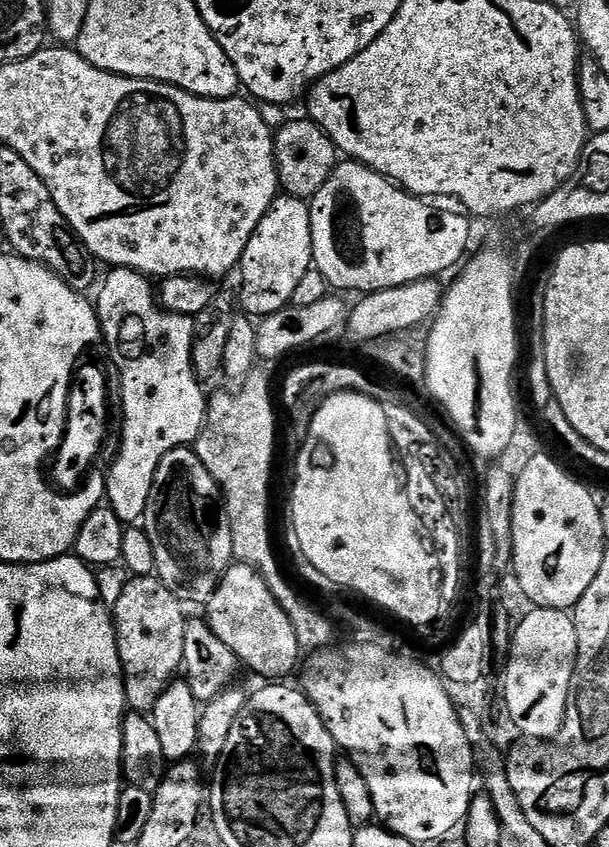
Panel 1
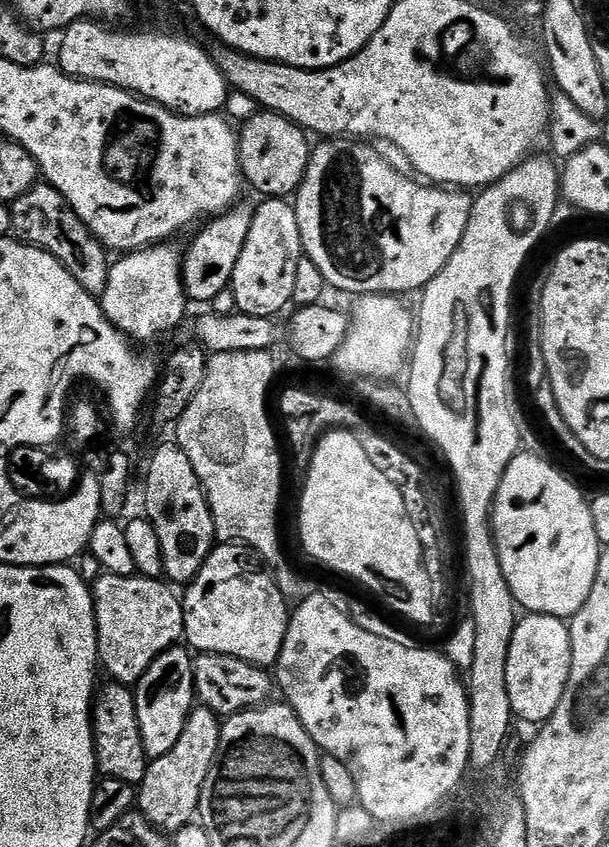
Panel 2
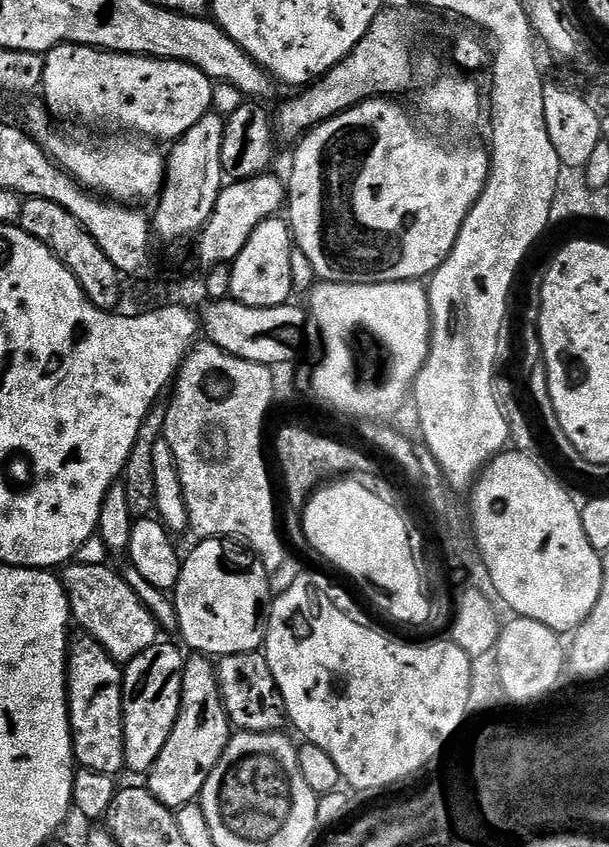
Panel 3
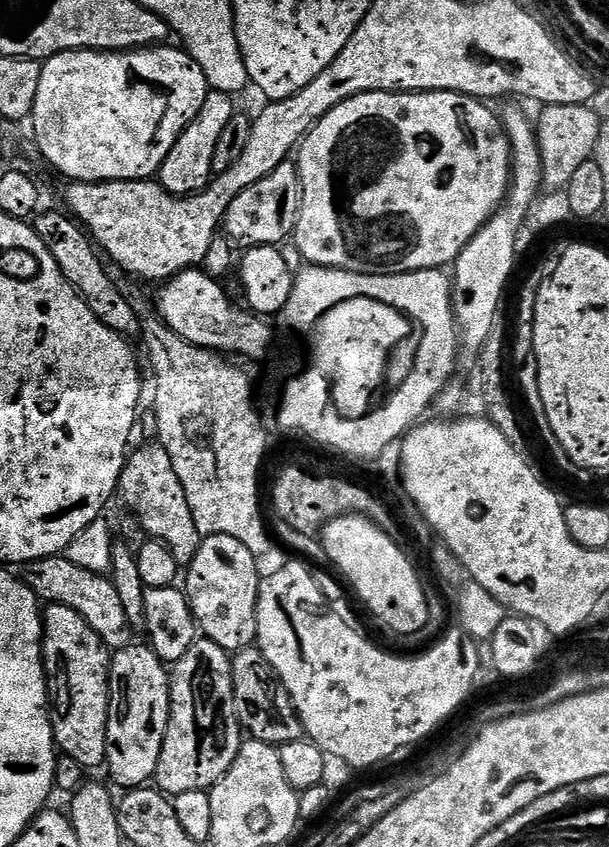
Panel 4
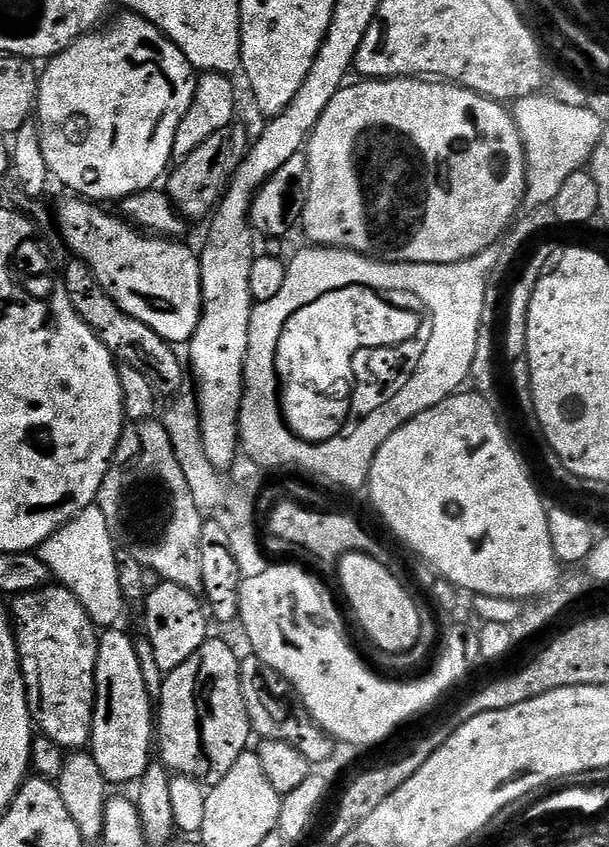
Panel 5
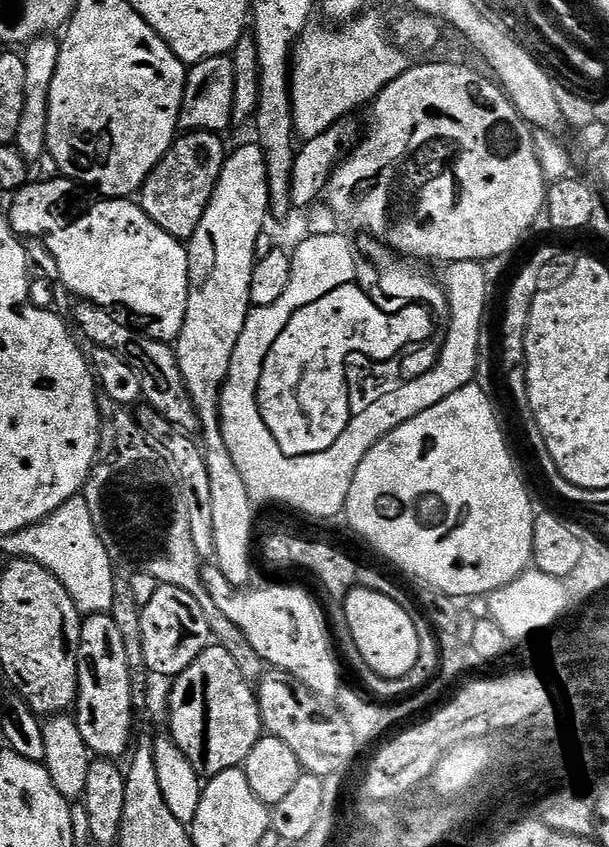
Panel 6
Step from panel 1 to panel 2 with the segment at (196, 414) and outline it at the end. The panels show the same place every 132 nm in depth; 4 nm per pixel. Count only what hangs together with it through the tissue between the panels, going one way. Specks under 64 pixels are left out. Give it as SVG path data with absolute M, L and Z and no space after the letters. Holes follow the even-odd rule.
M165 242L153 244L150 248L142 248L134 252L121 255L120 260L108 269L106 290L98 297L100 307L103 308L106 318L129 340L148 344L167 332L172 332L184 320L184 311L190 307L190 301L184 294L184 274L182 271L182 252L175 248L175 243Z

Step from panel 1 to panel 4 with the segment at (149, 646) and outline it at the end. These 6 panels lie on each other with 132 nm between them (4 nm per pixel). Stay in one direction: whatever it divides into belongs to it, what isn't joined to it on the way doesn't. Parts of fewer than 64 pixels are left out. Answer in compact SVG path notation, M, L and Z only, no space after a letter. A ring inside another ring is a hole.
M65 554L38 558L26 566L26 572L26 583L40 601L45 605L61 604L70 606L70 610L78 610L78 614L86 618L94 634L102 638L108 649L119 650L133 643L132 628L128 625L128 608L119 590L107 580L107 575L83 569Z

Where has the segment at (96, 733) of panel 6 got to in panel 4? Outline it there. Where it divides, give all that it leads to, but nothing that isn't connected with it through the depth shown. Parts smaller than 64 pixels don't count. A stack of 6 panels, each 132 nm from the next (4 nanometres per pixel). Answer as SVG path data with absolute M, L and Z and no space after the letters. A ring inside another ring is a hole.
M133 642L127 648L121 648L112 656L110 666L110 714L108 715L108 725L106 726L106 772L112 775L113 785L121 784L121 789L131 790L133 788L143 788L155 777L158 770L158 758L162 754L162 742L166 738L166 726L170 722L170 702L172 701L172 682L169 669L163 660L158 658L158 654L147 643Z

